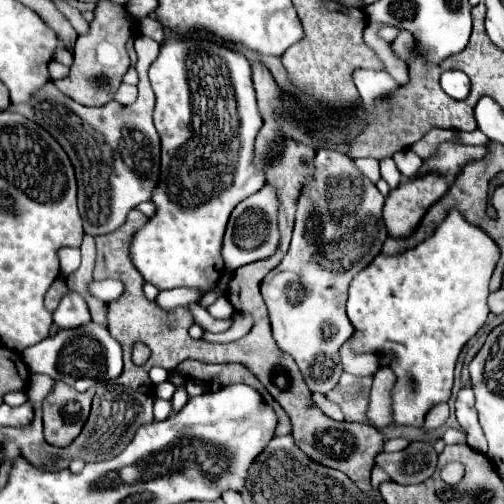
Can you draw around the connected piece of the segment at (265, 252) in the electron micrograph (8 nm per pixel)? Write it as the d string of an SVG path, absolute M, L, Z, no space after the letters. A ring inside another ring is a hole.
M265 186L259 192L255 192L253 196L245 198L241 204L235 206L235 210L231 212L225 236L223 236L223 248L221 248L221 256L223 256L223 264L225 270L233 272L239 266L257 262L261 258L267 258L275 252L277 244L279 244L279 230L277 230L277 194L275 188ZM269 212L271 212L271 232L269 232Z

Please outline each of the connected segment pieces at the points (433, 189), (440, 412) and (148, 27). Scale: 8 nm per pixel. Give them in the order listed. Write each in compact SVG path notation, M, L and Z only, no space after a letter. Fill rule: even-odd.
M425 174L411 182L401 182L389 192L383 208L383 222L391 238L407 238L421 224L423 216L445 192L449 184L439 174Z
M447 404L433 406L433 408L427 412L427 418L425 418L425 430L437 430L437 428L445 426L447 418L449 418L449 406L447 406Z
M143 18L143 20L139 22L139 32L141 32L143 36L149 36L149 38L157 40L157 42L161 42L161 40L165 38L161 22L159 22L159 20L153 20L153 18Z

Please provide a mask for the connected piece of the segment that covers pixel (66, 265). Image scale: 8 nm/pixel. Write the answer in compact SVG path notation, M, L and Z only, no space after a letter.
M61 248L59 250L61 260L61 274L69 276L79 268L79 248Z

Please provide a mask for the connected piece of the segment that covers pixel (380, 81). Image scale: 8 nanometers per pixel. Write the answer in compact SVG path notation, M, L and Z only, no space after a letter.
M361 68L353 72L353 82L363 98L365 104L373 104L377 98L393 92L399 88L399 84L383 70L371 70L371 68Z

